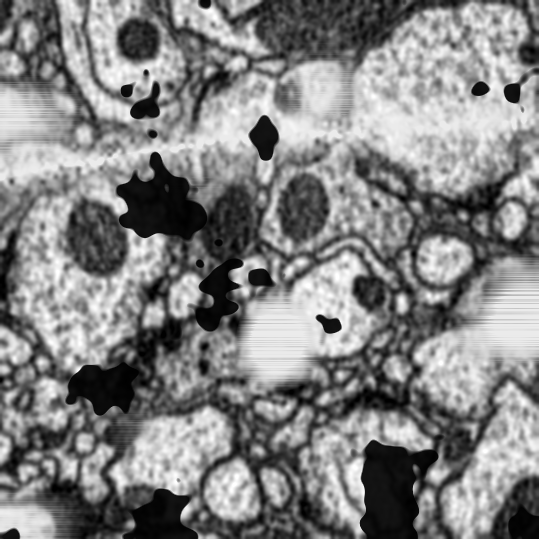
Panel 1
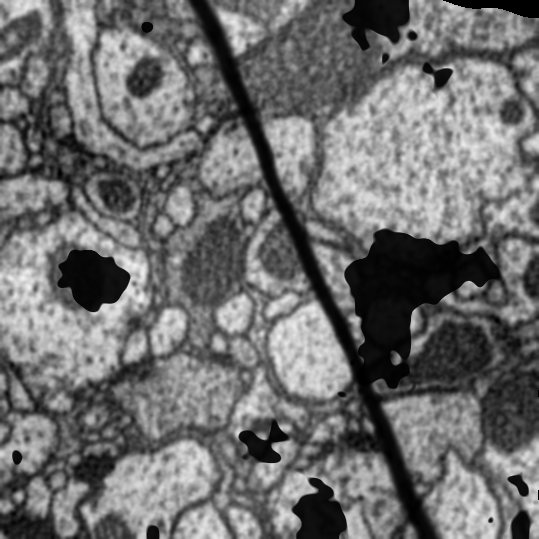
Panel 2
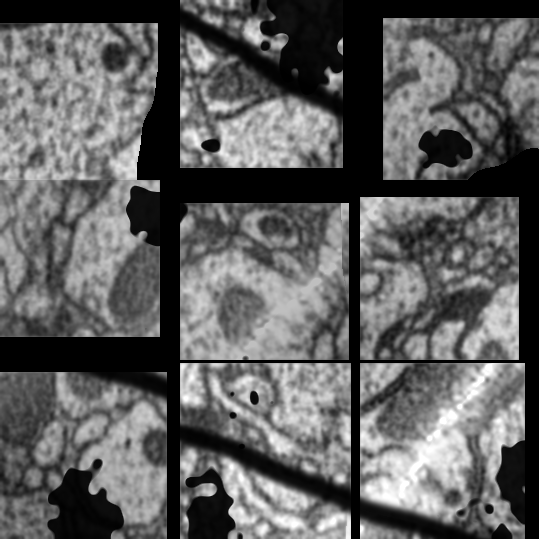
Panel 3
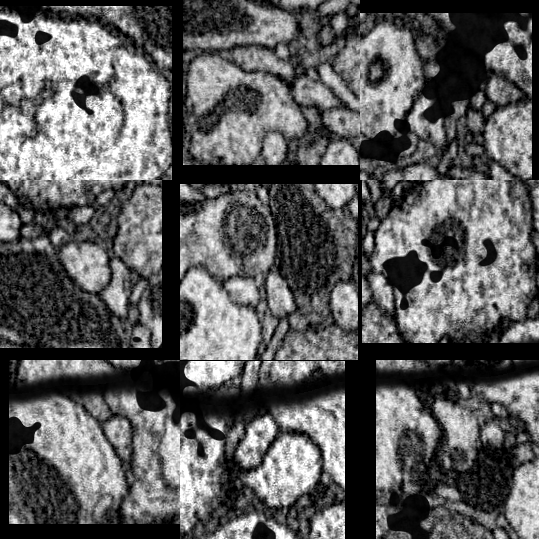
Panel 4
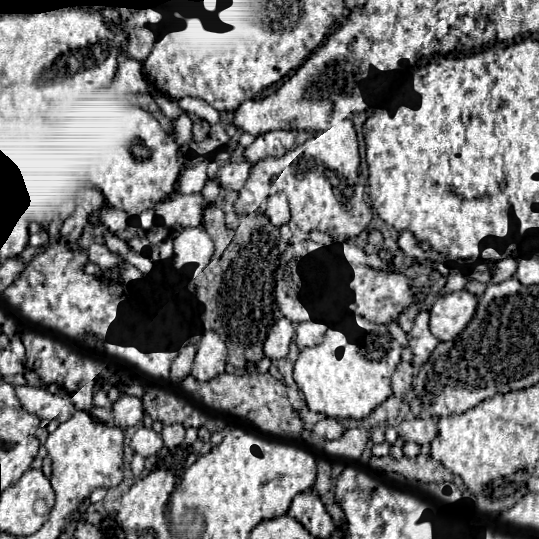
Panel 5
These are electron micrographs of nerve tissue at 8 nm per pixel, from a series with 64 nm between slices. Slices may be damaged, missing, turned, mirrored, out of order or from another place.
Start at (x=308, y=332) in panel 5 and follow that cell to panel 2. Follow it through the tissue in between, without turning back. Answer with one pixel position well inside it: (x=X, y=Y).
(x=283, y=306)

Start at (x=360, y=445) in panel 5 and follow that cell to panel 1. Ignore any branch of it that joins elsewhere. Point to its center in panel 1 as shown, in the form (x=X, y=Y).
(x=294, y=433)

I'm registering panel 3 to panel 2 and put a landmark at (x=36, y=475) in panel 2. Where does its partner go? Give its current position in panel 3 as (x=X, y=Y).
(x=410, y=320)

